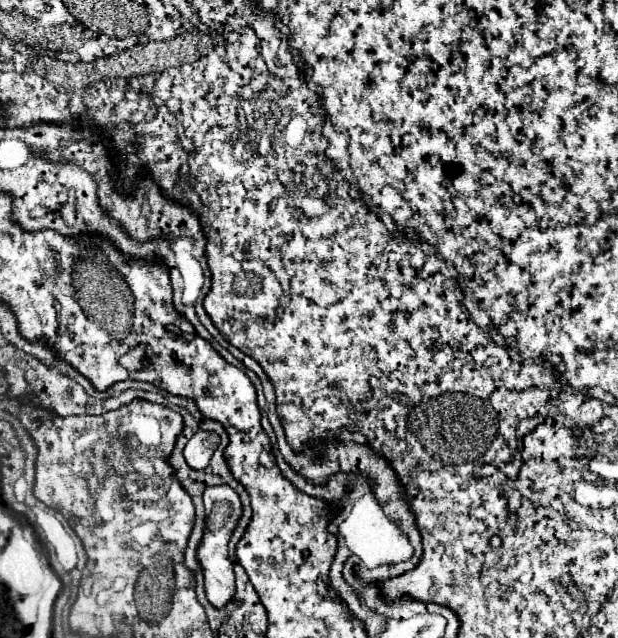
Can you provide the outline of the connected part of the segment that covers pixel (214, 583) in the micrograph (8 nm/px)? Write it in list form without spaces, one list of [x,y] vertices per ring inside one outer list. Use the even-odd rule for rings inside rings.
[[[230,519],[226,527],[206,527],[204,539],[198,547],[198,561],[204,569],[204,583],[208,601],[214,607],[224,607],[234,597],[234,571],[228,559]]]

